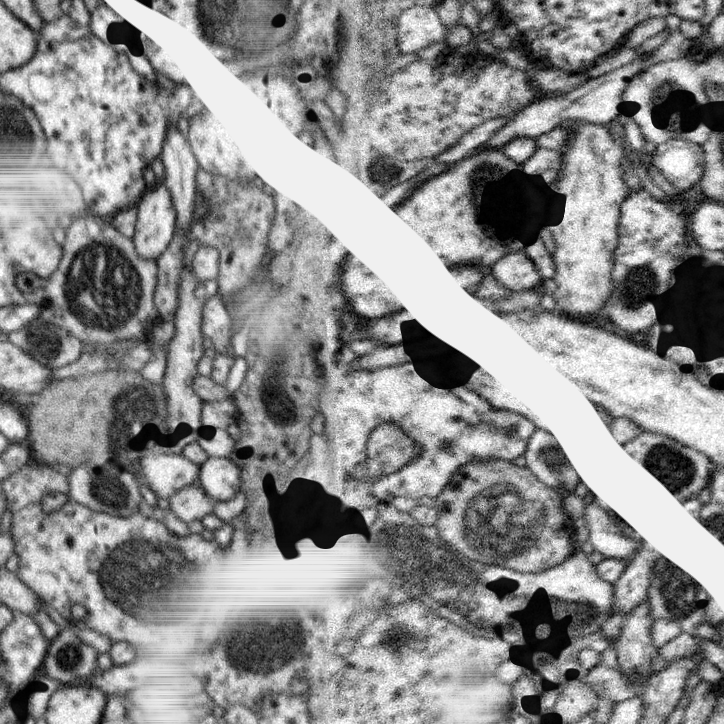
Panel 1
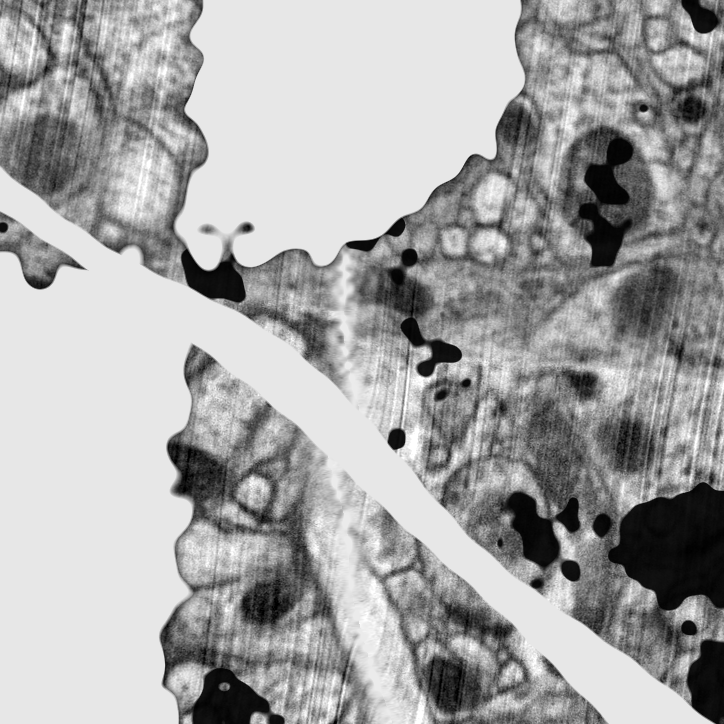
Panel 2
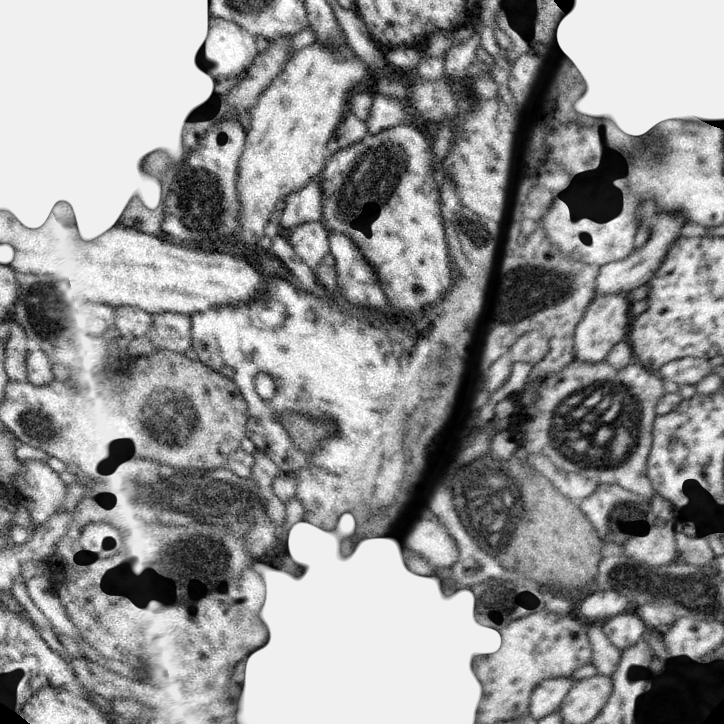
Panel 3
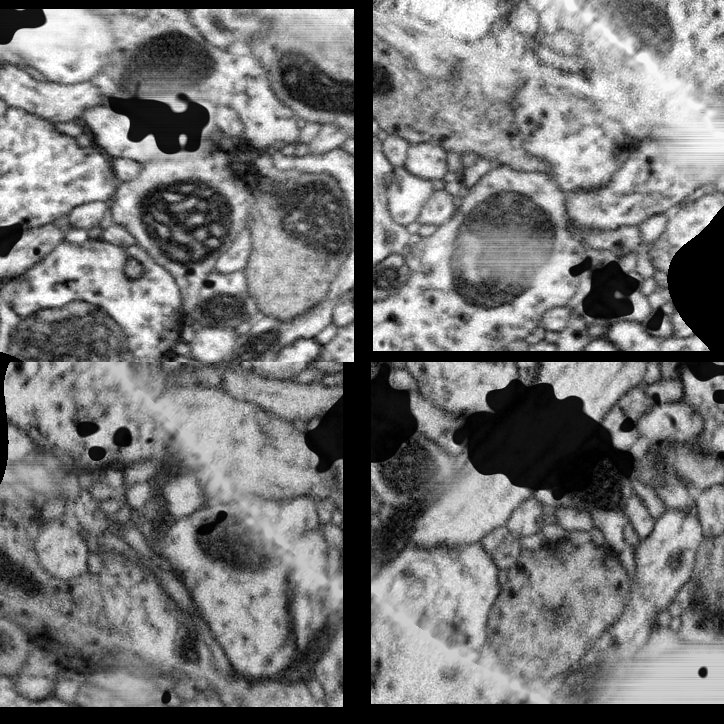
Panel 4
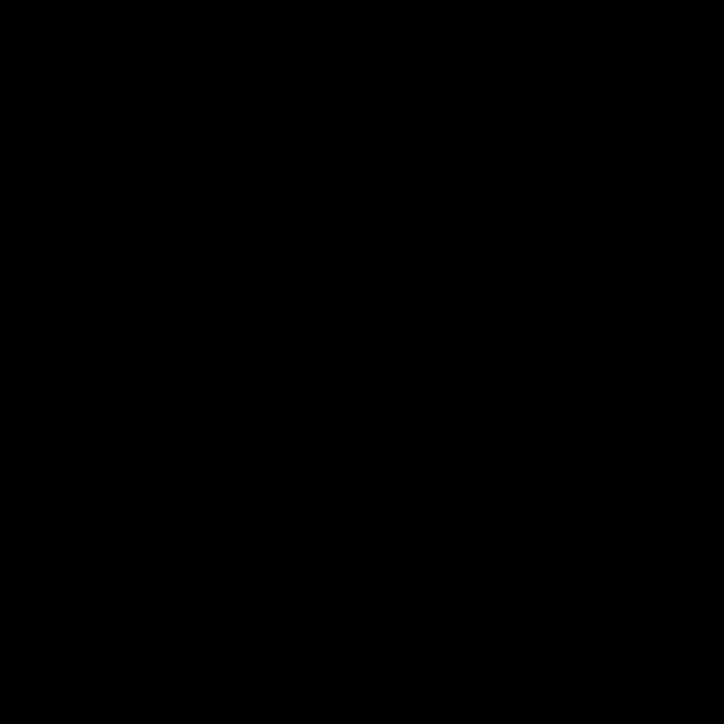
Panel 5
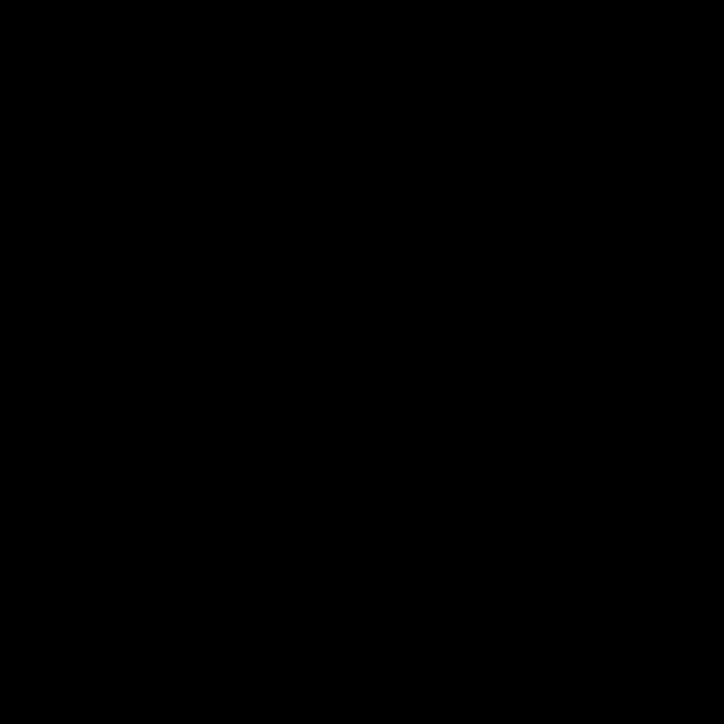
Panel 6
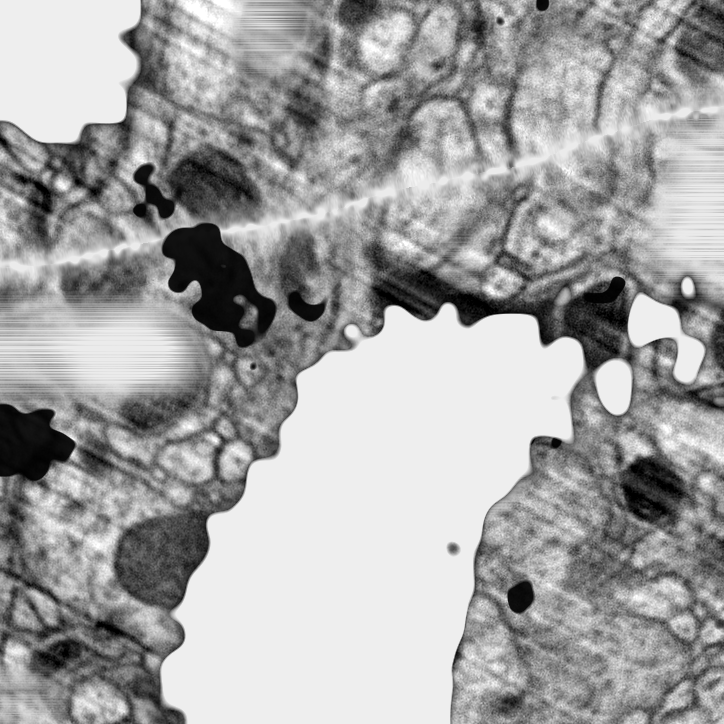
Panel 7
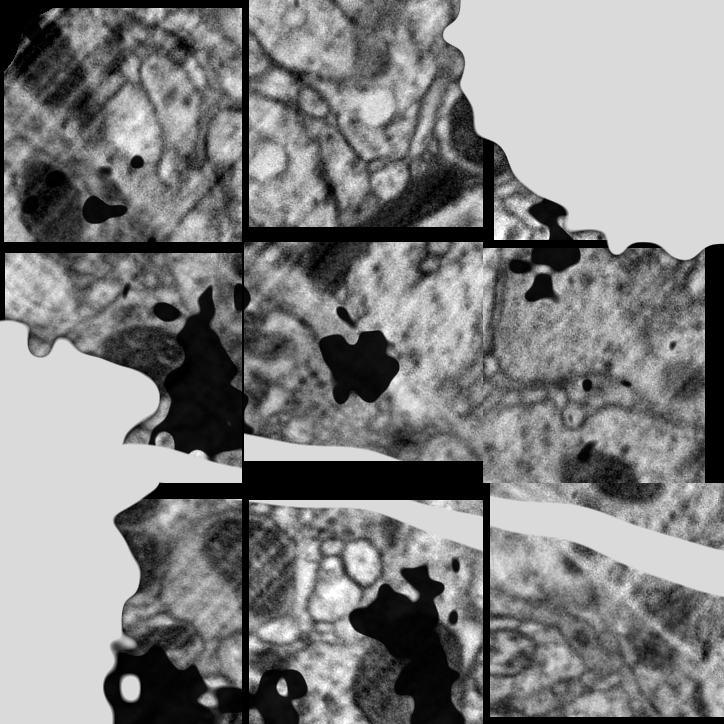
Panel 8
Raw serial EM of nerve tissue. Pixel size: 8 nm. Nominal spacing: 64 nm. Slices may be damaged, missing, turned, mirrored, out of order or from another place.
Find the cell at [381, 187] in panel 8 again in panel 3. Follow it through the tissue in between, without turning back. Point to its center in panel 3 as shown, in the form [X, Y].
[307, 239]

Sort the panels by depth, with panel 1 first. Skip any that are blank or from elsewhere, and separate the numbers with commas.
1, 2, 3, 4, 7, 8

